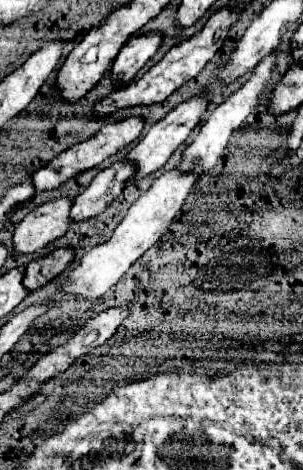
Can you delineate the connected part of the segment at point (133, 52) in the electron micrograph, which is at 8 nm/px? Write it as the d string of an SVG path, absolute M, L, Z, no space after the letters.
M148 32L142 36L132 36L116 56L112 64L112 82L114 84L128 84L136 72L158 52L162 46L164 36L162 32Z

